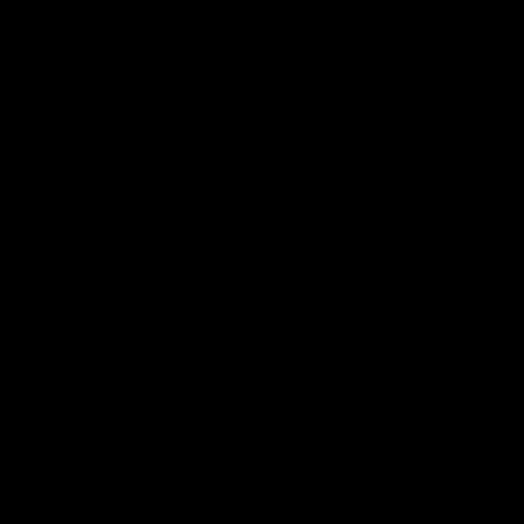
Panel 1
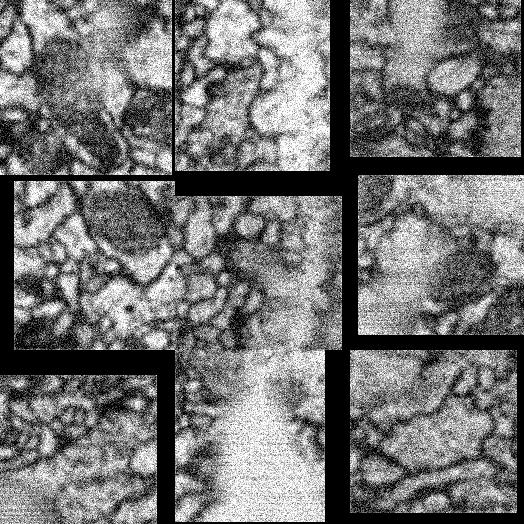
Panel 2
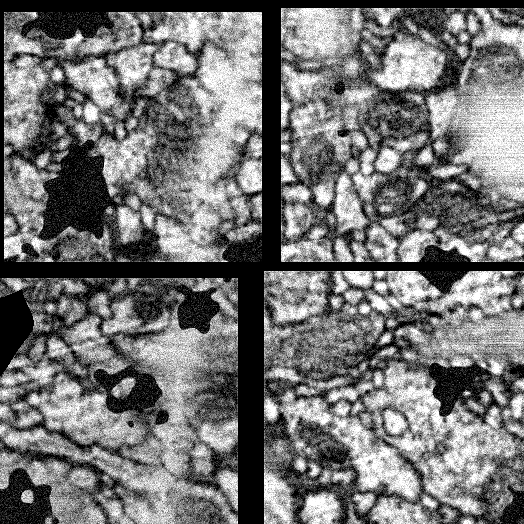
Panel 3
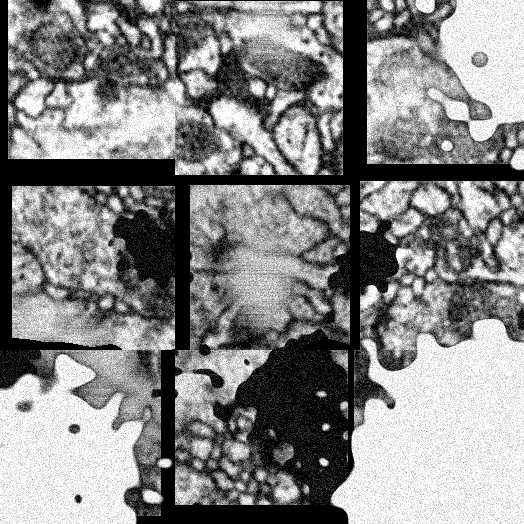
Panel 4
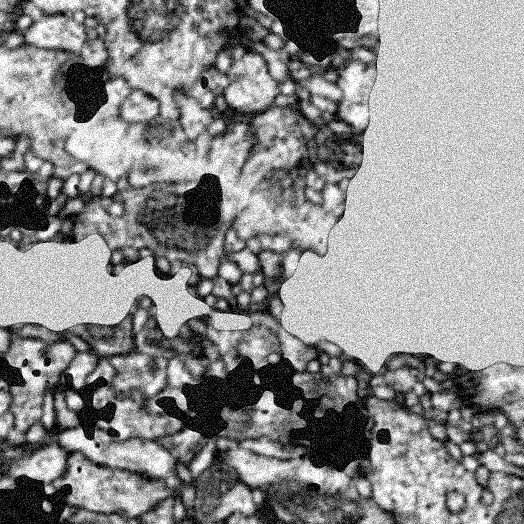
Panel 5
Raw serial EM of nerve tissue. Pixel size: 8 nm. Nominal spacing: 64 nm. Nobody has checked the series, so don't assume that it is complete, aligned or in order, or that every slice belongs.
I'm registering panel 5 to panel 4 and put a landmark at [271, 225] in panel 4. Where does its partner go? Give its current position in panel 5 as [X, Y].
[109, 484]

